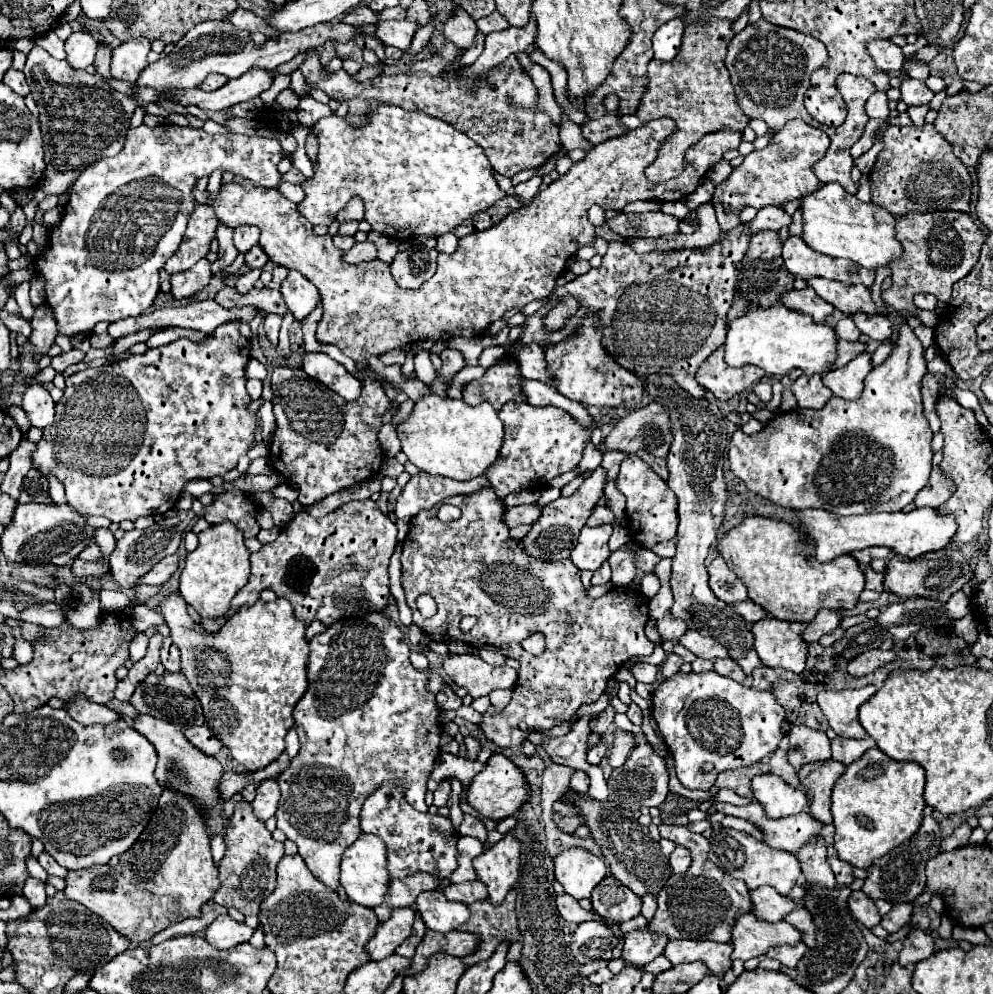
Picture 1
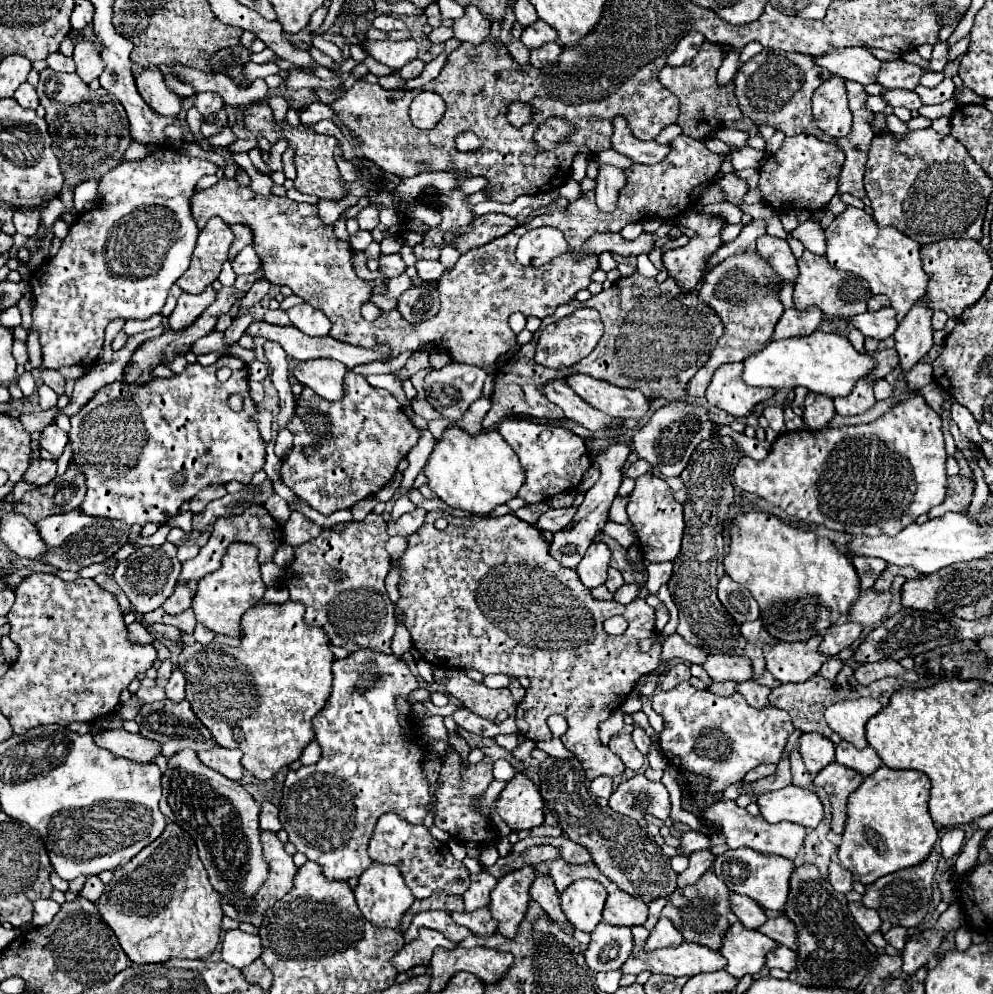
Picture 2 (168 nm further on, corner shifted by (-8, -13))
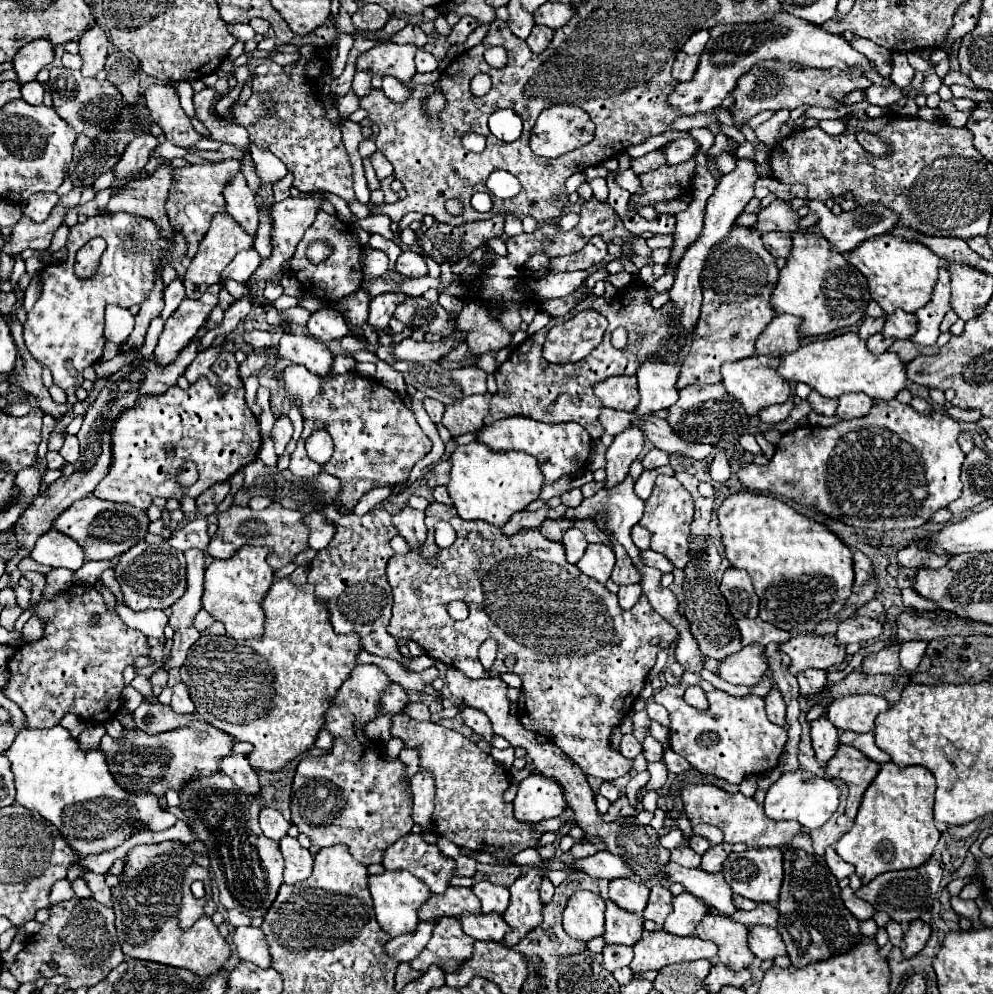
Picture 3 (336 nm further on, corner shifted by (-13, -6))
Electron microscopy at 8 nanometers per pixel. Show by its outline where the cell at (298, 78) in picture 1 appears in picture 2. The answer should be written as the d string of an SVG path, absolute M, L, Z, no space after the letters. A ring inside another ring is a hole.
M314 102L314 104L310 104L306 110L302 110L298 114L300 114L300 120L304 124L308 124L308 126L316 124L316 122L320 122L324 118L330 118L330 120L336 118L336 112L332 108L326 108L322 102Z

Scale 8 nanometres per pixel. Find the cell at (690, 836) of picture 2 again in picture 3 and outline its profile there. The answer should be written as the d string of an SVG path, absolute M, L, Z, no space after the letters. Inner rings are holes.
M671 825L671 831L667 835L661 835L661 845L667 849L677 849L677 847L689 845L689 843L691 843L691 837L685 837L677 825Z

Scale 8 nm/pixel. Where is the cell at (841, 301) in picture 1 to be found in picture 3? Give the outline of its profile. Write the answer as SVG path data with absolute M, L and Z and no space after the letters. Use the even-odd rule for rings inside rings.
M895 311L887 315L883 325L883 337L895 337L895 339L909 339L917 331L917 319L911 313Z

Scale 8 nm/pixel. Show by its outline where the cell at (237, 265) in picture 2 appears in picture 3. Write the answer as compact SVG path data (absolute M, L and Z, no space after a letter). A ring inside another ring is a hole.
M245 249L243 253L237 253L233 257L233 261L223 269L221 283L223 283L225 277L235 279L239 283L247 283L247 279L251 277L251 273L257 269L259 263L261 263L261 257L259 257L259 253L255 249L249 249L249 251Z

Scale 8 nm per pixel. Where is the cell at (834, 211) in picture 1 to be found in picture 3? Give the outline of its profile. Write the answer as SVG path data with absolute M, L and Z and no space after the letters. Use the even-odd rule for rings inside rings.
M889 233L863 241L847 255L847 259L863 275L867 275L871 299L875 299L885 313L893 313L895 309L913 313L927 305L941 265L941 257L931 253L925 245L919 245L919 241L907 241Z

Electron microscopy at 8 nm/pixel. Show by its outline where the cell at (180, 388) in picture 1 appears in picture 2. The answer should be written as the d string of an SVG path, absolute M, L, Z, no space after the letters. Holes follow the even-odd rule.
M224 356L212 366L188 364L188 368L172 376L170 380L156 378L154 382L146 384L146 388L138 388L134 384L114 382L102 388L90 404L82 408L72 418L70 428L70 444L74 450L74 462L82 468L88 484L88 494L82 502L82 510L90 516L102 516L112 520L122 520L126 524L140 524L146 522L166 524L170 516L176 516L184 502L194 498L202 488L210 484L228 484L238 480L248 484L252 476L262 470L264 466L264 440L256 428L252 416L256 414L256 404L248 394L248 368L242 360ZM228 366L232 376L228 382L218 382L216 370ZM232 394L240 394L244 400L242 412L234 412L228 404ZM182 472L186 482L178 488L172 486L170 478Z

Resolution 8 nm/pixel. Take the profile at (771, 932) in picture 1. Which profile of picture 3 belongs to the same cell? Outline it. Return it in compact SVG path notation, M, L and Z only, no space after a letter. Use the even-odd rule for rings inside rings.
M707 915L697 925L697 937L709 939L719 945L719 953L711 959L711 963L725 963L731 971L747 969L755 955L747 945L749 927L733 921L729 915Z

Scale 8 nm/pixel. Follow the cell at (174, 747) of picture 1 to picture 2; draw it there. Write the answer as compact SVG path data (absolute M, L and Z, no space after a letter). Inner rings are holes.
M184 750L178 752L168 760L168 772L162 778L162 798L160 798L160 810L168 818L168 822L180 824L196 842L198 856L208 872L212 888L224 898L230 898L230 904L238 912L250 912L254 908L254 896L258 888L268 878L268 862L262 856L262 844L260 844L260 828L258 828L258 814L260 806L256 800L234 780L224 778L222 774L214 772L212 768L204 766L196 752Z

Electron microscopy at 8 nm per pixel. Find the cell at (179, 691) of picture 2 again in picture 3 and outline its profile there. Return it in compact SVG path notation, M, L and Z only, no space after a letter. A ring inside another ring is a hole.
M179 681L175 687L173 687L173 697L171 697L171 707L179 713L195 713L193 709L193 703L189 701L189 693L187 693L187 687Z

